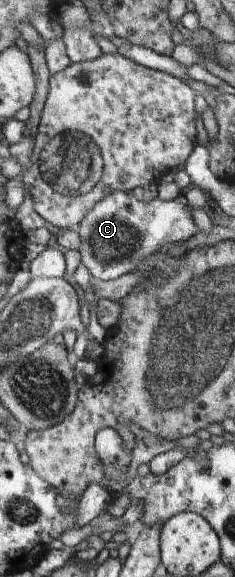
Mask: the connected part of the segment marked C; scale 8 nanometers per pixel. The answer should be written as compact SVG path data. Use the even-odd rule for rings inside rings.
M114 192L95 205L75 229L80 235L82 263L92 276L102 280L132 273L150 254L164 246L186 241L201 231L194 214L181 198L168 201L156 198L145 202L134 197L134 193Z

